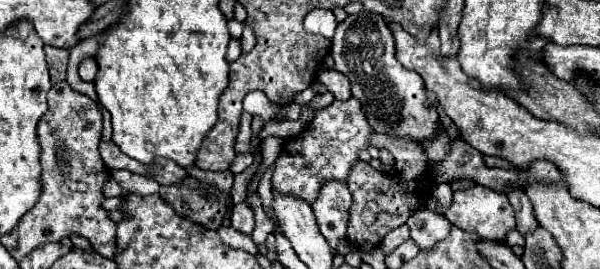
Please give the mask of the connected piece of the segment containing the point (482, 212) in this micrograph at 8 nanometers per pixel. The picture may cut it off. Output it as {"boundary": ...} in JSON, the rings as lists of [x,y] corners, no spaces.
{"boundary":[[[477,184],[467,191],[457,191],[453,195],[453,205],[447,209],[445,215],[453,225],[465,229],[465,231],[475,231],[483,239],[493,239],[493,241],[505,241],[505,235],[511,227],[515,227],[515,213],[513,207],[507,199],[507,195],[497,195],[497,191],[489,191],[489,188]]]}

